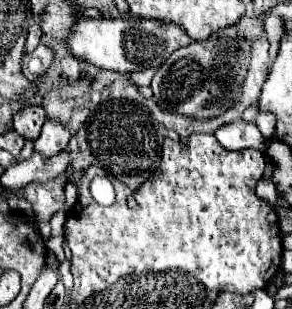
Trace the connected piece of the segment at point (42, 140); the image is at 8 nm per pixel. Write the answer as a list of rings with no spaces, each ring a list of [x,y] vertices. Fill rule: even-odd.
[[[45,121],[41,135],[35,139],[35,153],[49,159],[65,151],[69,139],[71,139],[71,133],[63,125],[57,125],[55,121]]]

